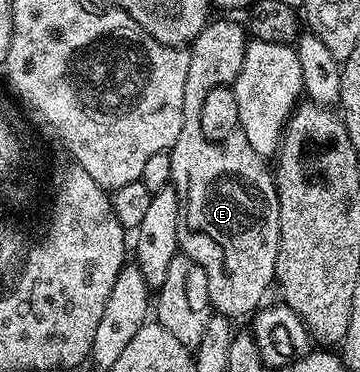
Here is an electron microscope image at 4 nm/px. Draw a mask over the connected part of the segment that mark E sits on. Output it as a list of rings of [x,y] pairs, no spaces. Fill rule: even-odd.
[[[210,19],[206,23],[205,28],[193,39],[191,47],[188,49],[189,65],[187,66],[187,83],[183,90],[183,126],[179,130],[179,138],[175,138],[175,146],[169,149],[169,157],[171,158],[171,174],[169,179],[171,186],[179,194],[179,218],[177,219],[177,243],[180,251],[186,256],[190,256],[195,262],[199,262],[199,266],[203,266],[203,270],[207,274],[207,290],[209,291],[209,300],[213,304],[214,313],[227,316],[230,318],[238,318],[237,316],[248,317],[250,314],[256,313],[257,309],[262,307],[263,301],[266,299],[265,291],[268,290],[269,284],[274,283],[277,275],[277,255],[279,254],[279,234],[281,227],[279,226],[279,198],[277,197],[277,181],[274,173],[267,165],[266,157],[259,155],[251,147],[251,142],[247,142],[247,138],[240,130],[231,133],[227,138],[222,140],[208,140],[201,129],[201,115],[203,114],[203,98],[207,98],[207,94],[211,94],[211,90],[216,88],[224,88],[232,85],[234,78],[239,74],[239,70],[243,66],[243,54],[247,43],[247,28],[244,23],[236,24],[233,20],[216,20]]]

